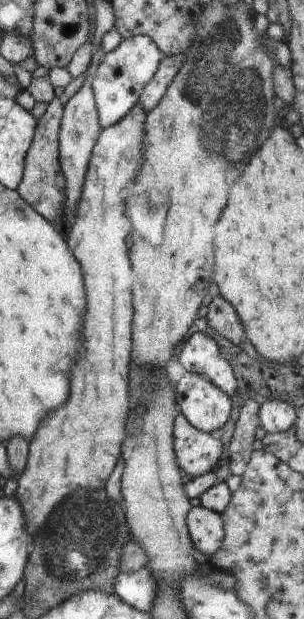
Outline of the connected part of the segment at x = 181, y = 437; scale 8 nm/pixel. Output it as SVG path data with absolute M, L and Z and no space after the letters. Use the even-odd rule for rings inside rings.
M177 414L172 438L177 463L187 476L199 477L215 471L224 446L215 435L198 430L183 414Z

